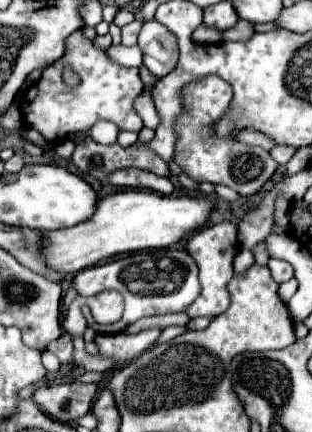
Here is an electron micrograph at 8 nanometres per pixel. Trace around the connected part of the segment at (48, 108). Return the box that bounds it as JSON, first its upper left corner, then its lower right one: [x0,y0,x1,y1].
[21,31,143,143]

